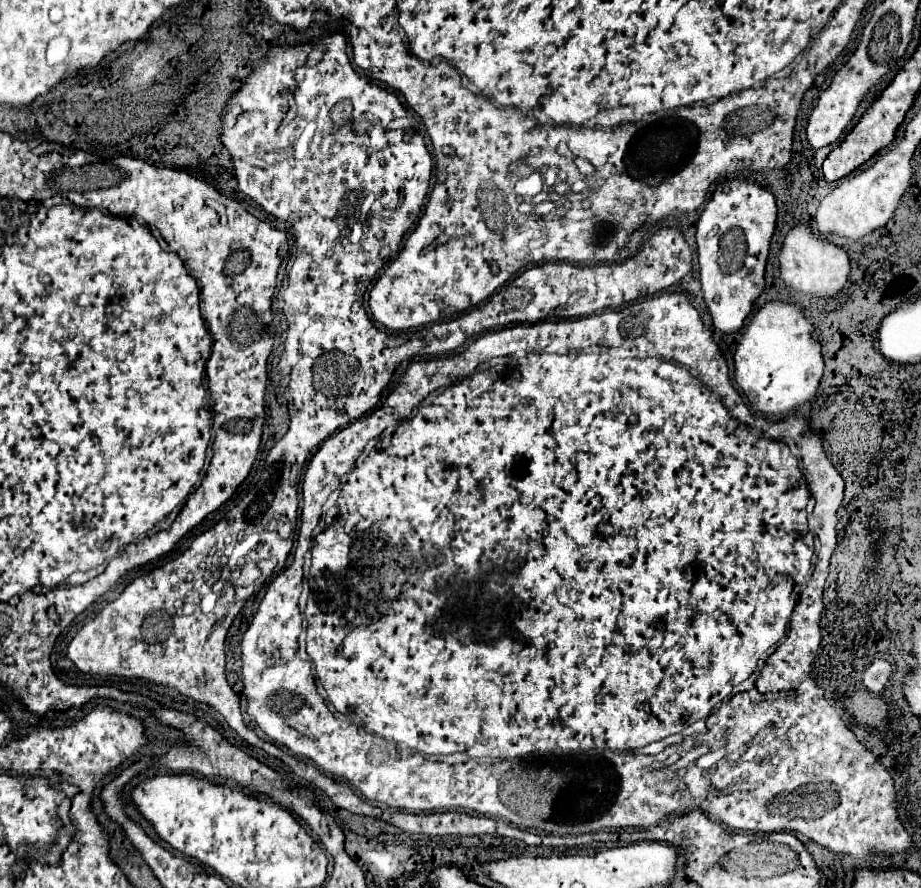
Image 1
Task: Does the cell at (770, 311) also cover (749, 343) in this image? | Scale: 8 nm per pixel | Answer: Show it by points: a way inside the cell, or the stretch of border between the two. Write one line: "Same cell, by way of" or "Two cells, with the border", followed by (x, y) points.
Same cell, by way of (754, 327)

